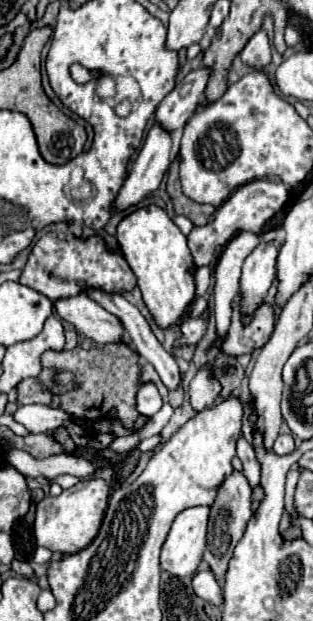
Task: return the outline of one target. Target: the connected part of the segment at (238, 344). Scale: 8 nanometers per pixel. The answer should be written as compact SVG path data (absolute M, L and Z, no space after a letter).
M239 296L233 302L233 320L225 342L217 340L217 346L227 356L237 354L251 354L251 350L261 348L273 332L273 306L259 306L253 314L253 320L249 326L241 324L241 310L239 310Z

